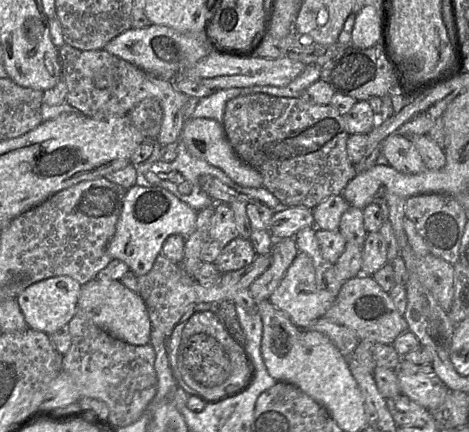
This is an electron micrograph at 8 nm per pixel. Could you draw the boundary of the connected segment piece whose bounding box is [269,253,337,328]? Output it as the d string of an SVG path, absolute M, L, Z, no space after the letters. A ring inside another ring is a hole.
M298 253L281 283L269 297L269 301L278 310L284 312L296 326L308 328L314 321L325 316L336 296L319 287L312 259L305 253Z

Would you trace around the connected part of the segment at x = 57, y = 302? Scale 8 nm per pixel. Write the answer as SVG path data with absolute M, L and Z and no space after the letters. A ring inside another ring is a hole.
M60 275L36 282L22 291L17 301L29 328L53 334L68 325L78 311L82 285L70 276Z

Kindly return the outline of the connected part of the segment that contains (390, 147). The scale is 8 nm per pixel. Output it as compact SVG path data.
M388 135L381 143L381 152L388 165L405 174L417 174L427 169L419 152L407 136Z

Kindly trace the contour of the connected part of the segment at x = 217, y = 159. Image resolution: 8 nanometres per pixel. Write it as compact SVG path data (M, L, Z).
M189 118L185 120L180 133L179 142L182 142L187 151L194 157L202 159L221 169L231 180L243 187L263 187L261 174L253 167L243 162L234 152L222 127L222 124L210 118Z

